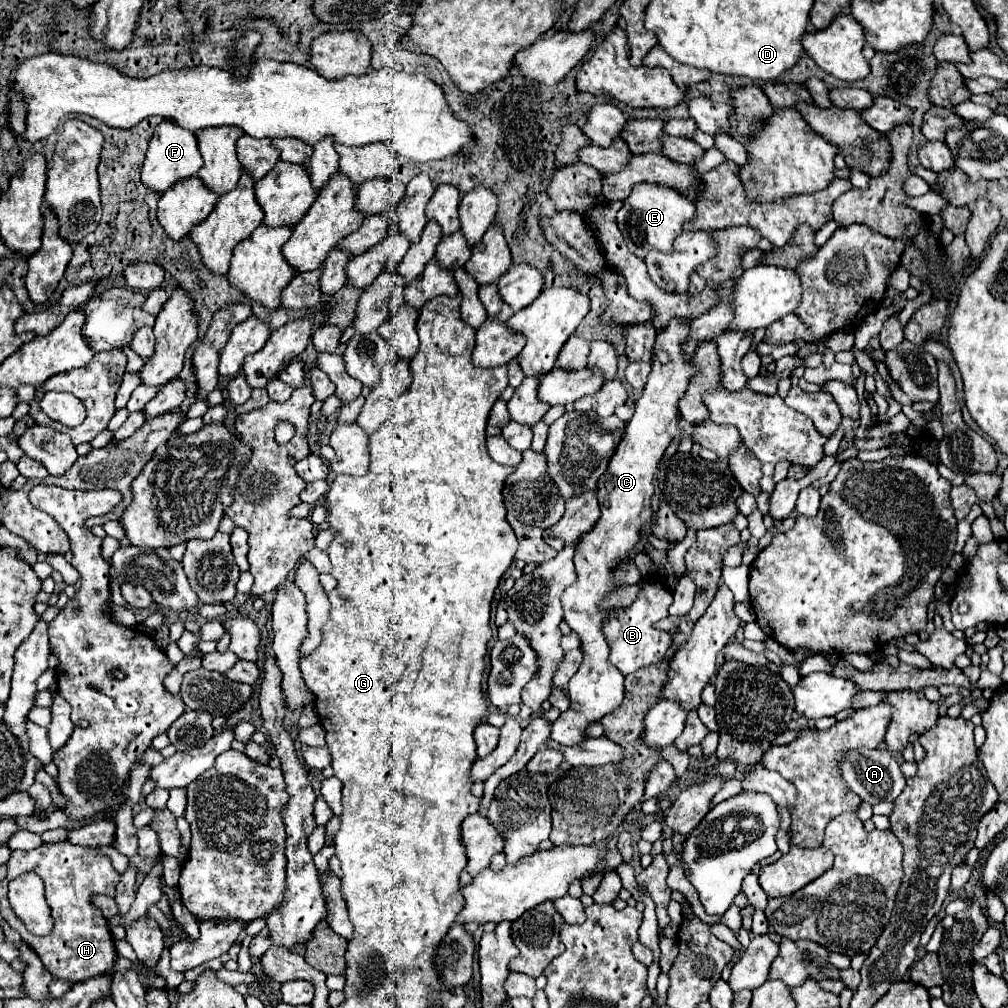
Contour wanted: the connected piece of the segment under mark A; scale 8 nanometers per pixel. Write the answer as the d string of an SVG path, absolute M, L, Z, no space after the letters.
M884 747L852 749L852 751L844 753L844 757L840 761L840 775L844 777L844 783L848 785L848 789L852 789L852 793L856 793L862 801L866 801L870 805L880 803L880 801L894 801L906 785L906 779L900 771L898 761Z

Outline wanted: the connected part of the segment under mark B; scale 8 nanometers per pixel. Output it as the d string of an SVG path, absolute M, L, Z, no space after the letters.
M646 579L640 595L636 601L626 607L624 611L612 613L612 617L604 623L604 635L608 637L608 643L612 647L610 651L610 661L624 673L634 673L636 669L656 665L662 661L672 645L672 635L666 631L654 629L654 623L668 617L668 607L672 603L672 593L666 589L664 583L656 579Z

